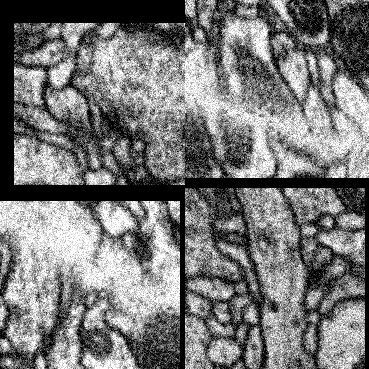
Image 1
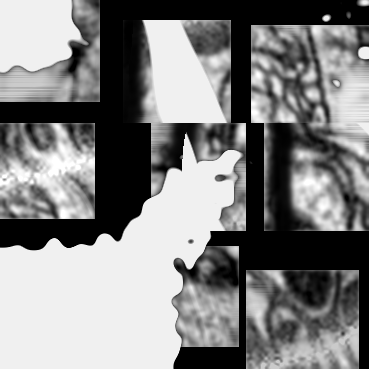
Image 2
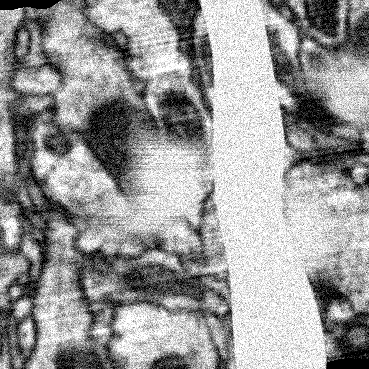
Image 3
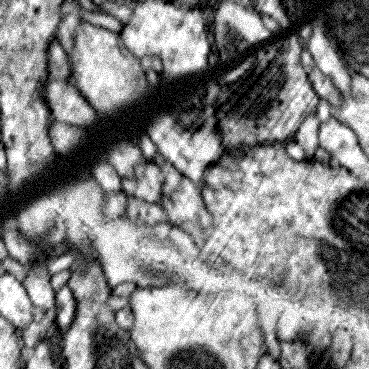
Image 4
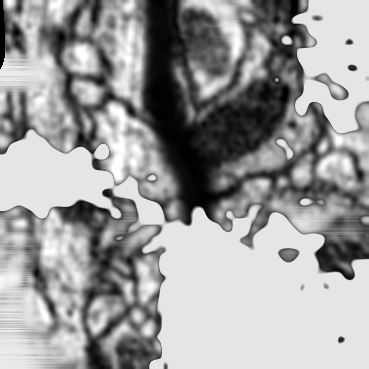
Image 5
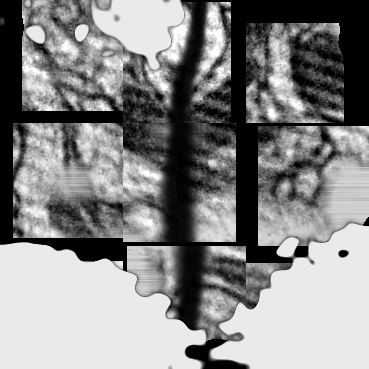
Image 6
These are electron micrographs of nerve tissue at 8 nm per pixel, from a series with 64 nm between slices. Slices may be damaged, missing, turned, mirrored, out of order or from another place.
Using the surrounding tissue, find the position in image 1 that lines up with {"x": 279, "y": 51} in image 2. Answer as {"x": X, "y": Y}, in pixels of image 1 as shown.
{"x": 221, "y": 270}

